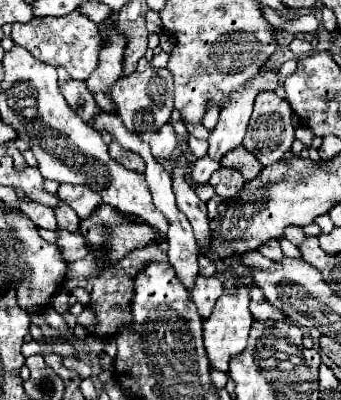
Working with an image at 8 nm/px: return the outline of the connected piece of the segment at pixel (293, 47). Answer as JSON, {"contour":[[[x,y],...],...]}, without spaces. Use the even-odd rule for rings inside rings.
{"contour":[[[294,39],[292,43],[290,43],[290,51],[294,53],[294,55],[298,55],[298,57],[304,57],[304,55],[308,55],[310,51],[312,51],[312,45],[306,41],[306,39]]]}

